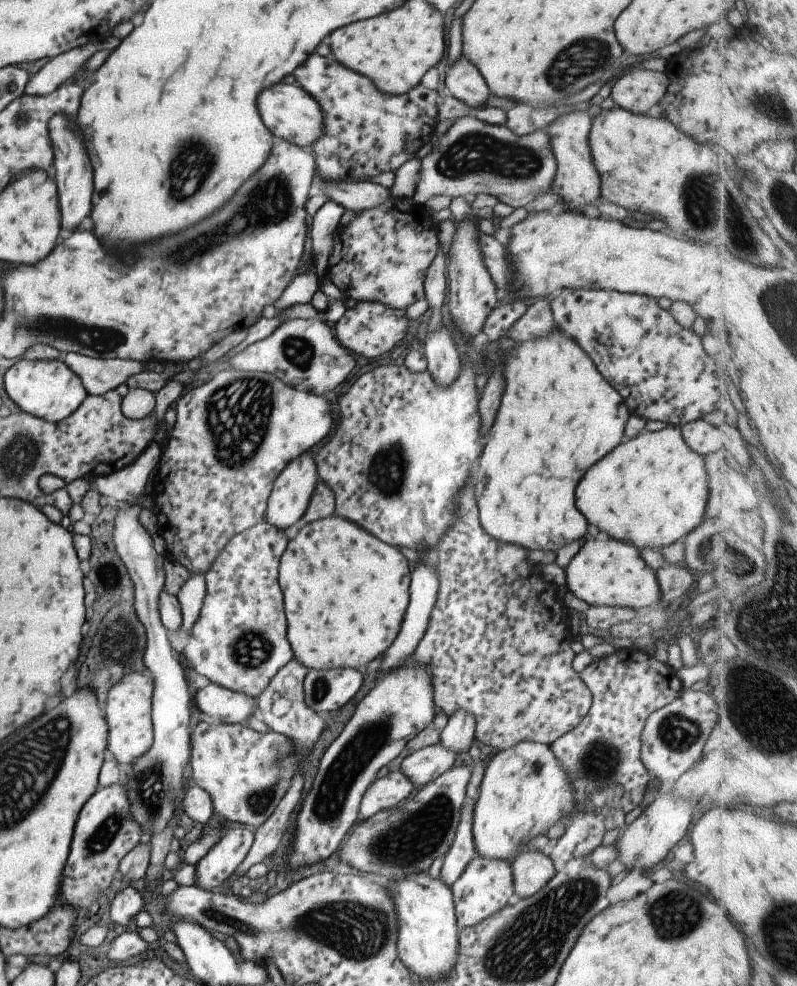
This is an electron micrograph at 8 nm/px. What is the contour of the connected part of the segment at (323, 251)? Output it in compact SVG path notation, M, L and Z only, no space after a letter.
M328 199L312 216L310 240L312 240L312 258L316 256L316 272L318 274L318 289L321 290L320 280L328 266L328 258L332 254L332 234L338 229L340 218L345 208L332 199Z

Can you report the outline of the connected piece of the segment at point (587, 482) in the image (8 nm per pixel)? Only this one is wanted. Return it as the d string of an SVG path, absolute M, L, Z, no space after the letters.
M668 425L660 431L642 430L638 436L622 442L616 450L602 458L602 462L588 470L576 488L576 506L590 524L604 530L610 538L632 543L640 551L642 548L660 551L664 546L690 534L702 522L708 496L704 457L684 442L681 427Z

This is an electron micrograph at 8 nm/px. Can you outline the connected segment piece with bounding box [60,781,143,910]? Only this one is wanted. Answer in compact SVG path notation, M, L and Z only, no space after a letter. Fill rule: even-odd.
M119 781L98 788L82 807L74 826L70 852L62 872L61 894L76 909L90 906L113 882L122 858L140 842L142 830L134 822L126 796L126 784Z

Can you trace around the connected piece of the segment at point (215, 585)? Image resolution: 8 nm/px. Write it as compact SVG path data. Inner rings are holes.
M268 523L252 526L234 536L204 576L206 596L198 620L188 632L188 644L182 651L187 662L192 663L192 670L218 686L246 694L250 698L258 698L278 674L278 670L294 659L292 648L286 640L284 602L282 590L278 586L278 566L288 541L284 530L278 530Z

